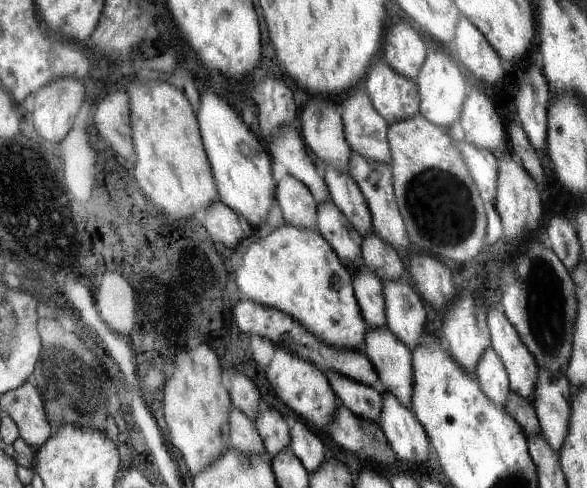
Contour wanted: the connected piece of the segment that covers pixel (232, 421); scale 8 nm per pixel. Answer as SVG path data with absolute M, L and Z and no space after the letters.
M234 406L229 412L229 427L230 447L248 457L260 457L265 454L262 439L254 422Z

